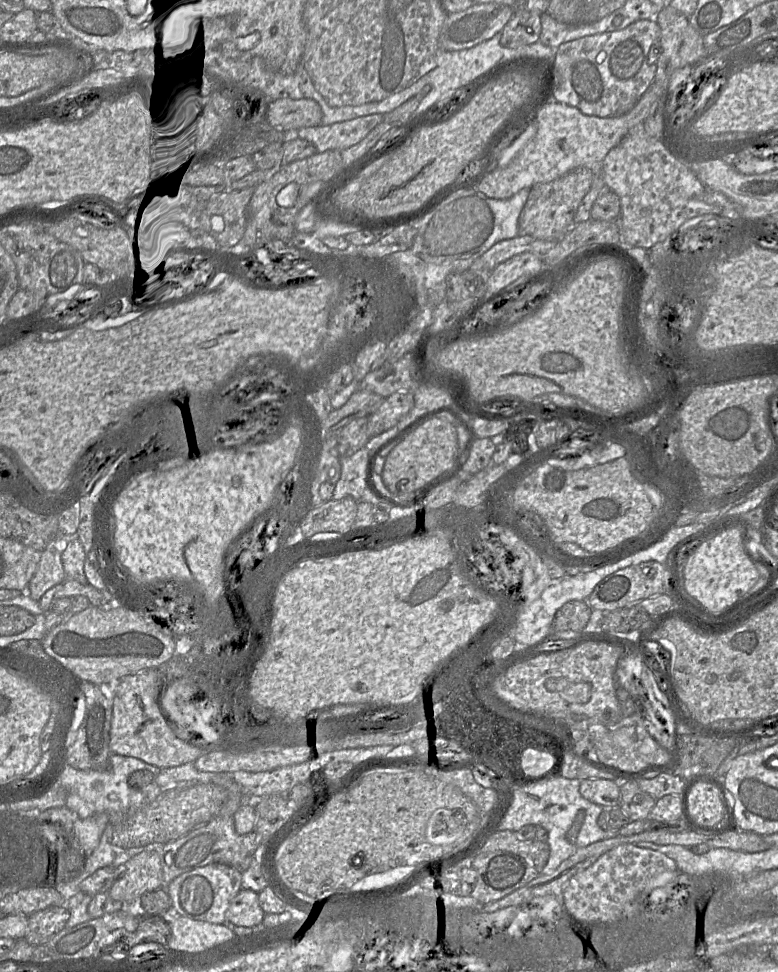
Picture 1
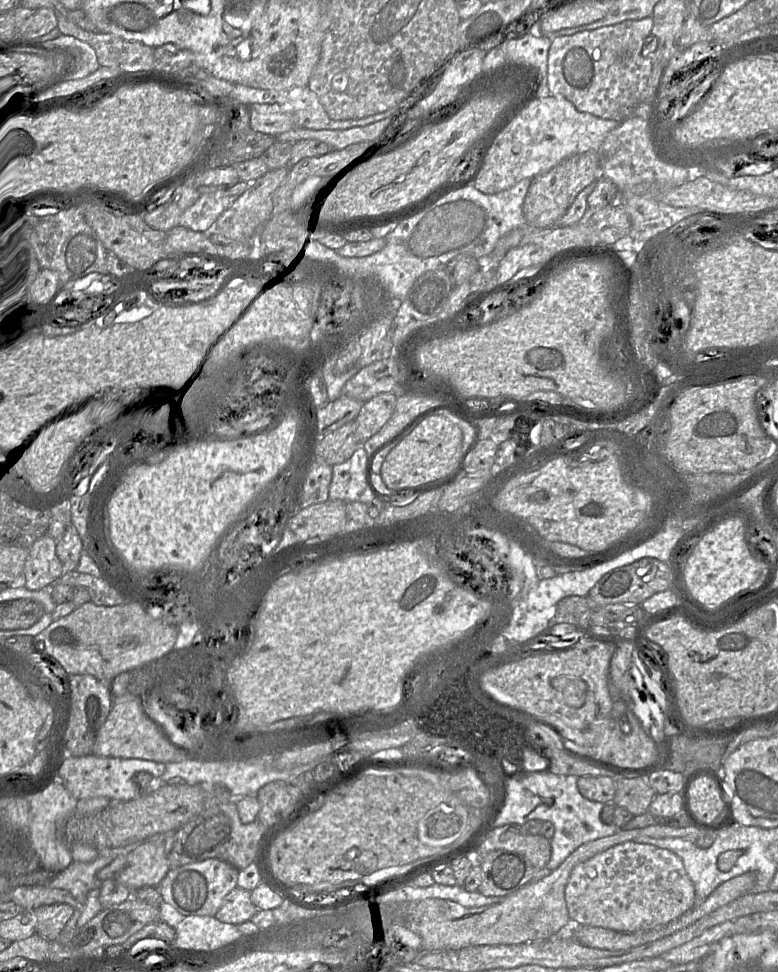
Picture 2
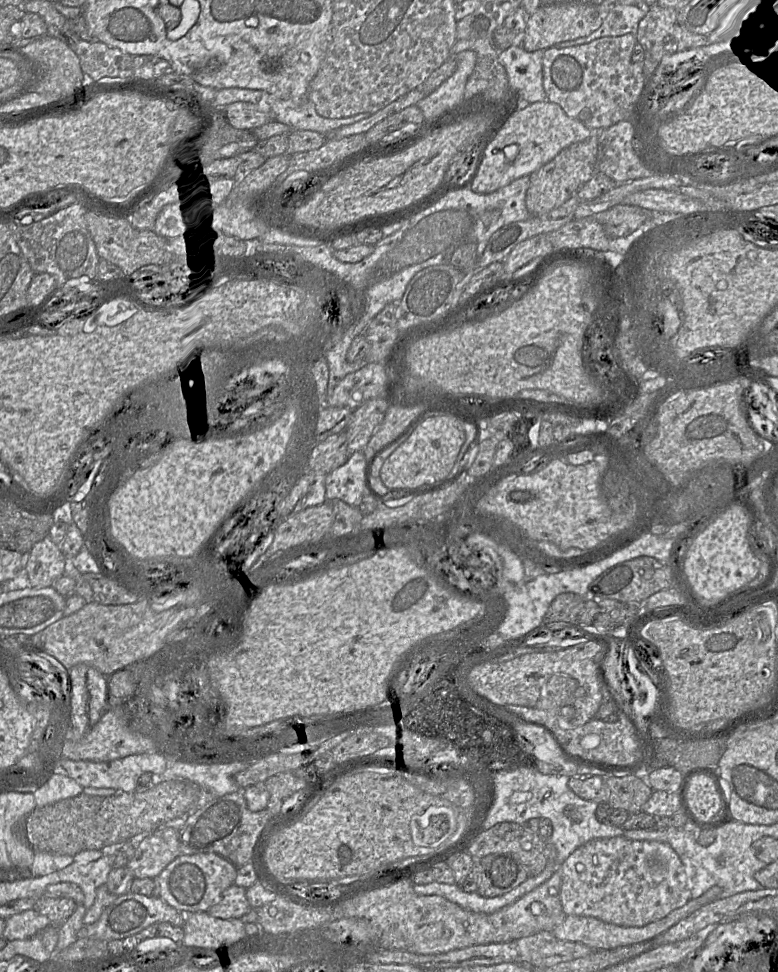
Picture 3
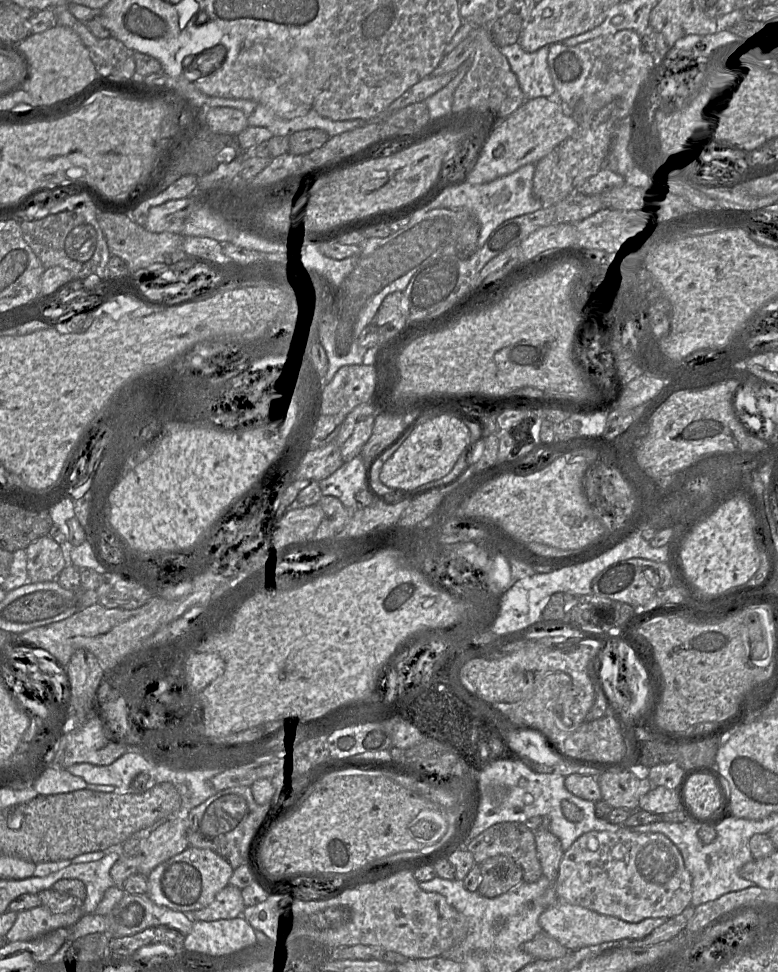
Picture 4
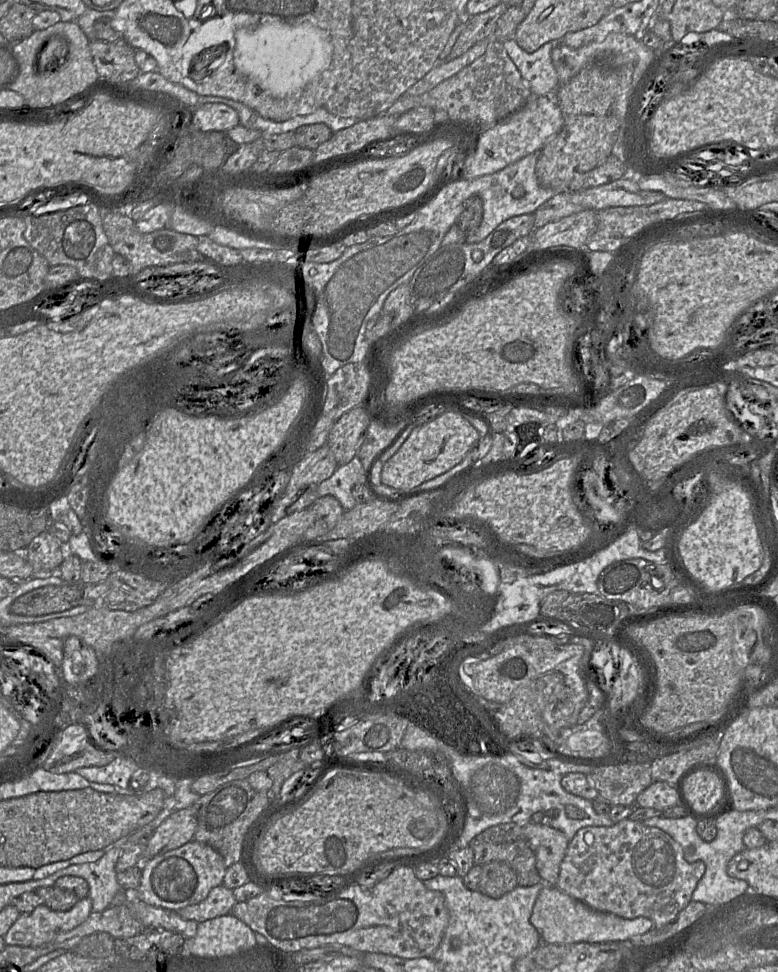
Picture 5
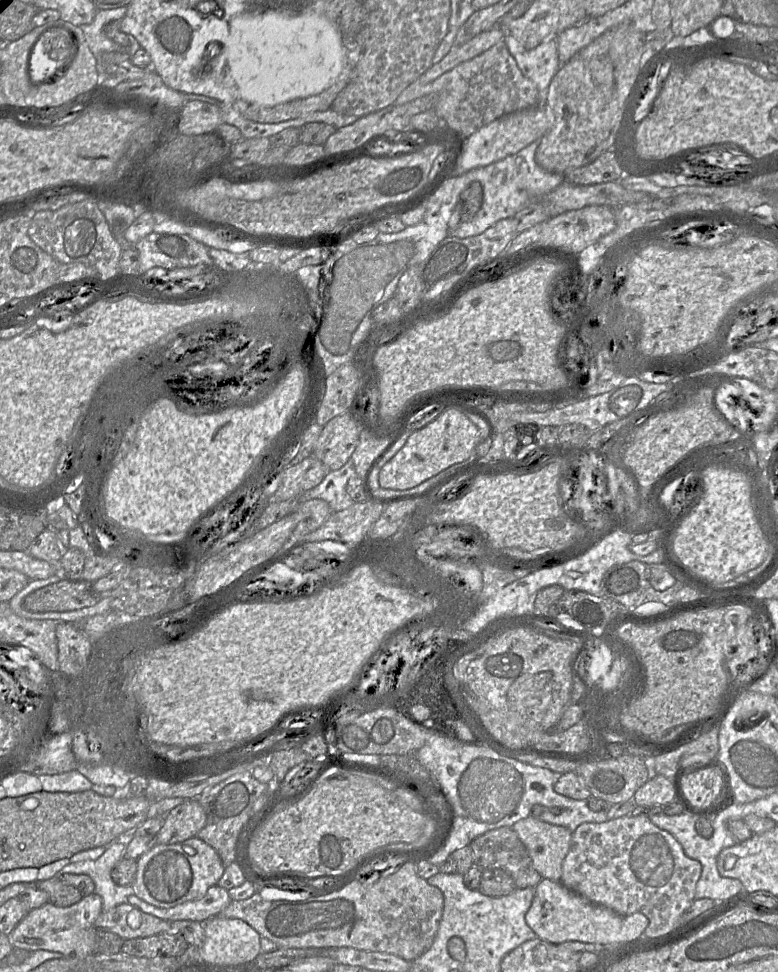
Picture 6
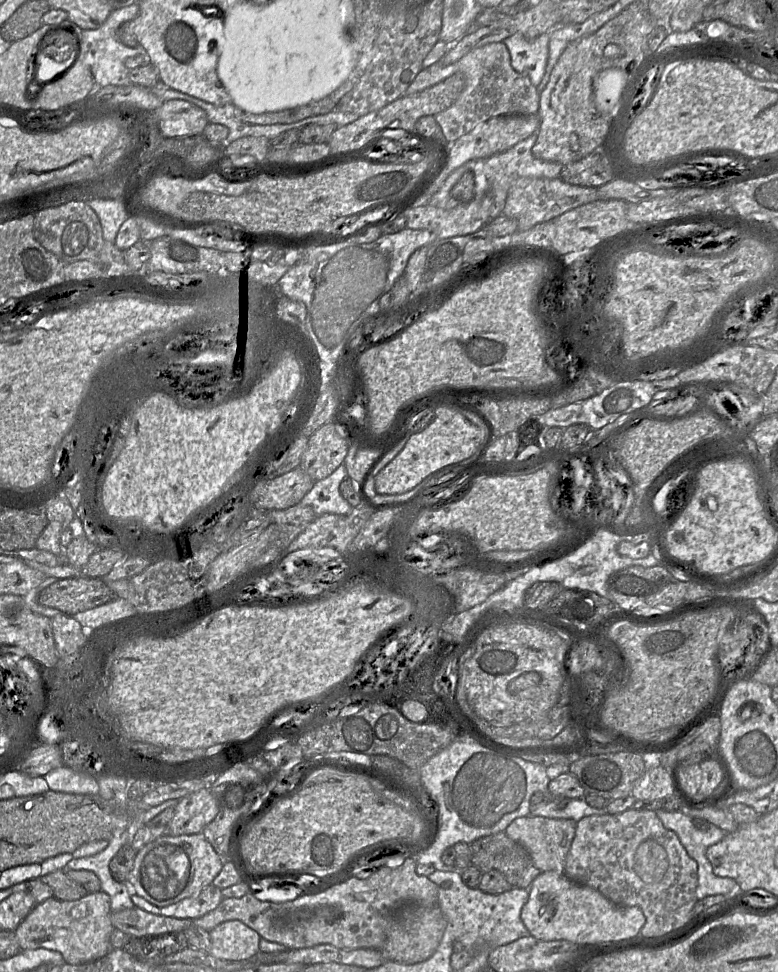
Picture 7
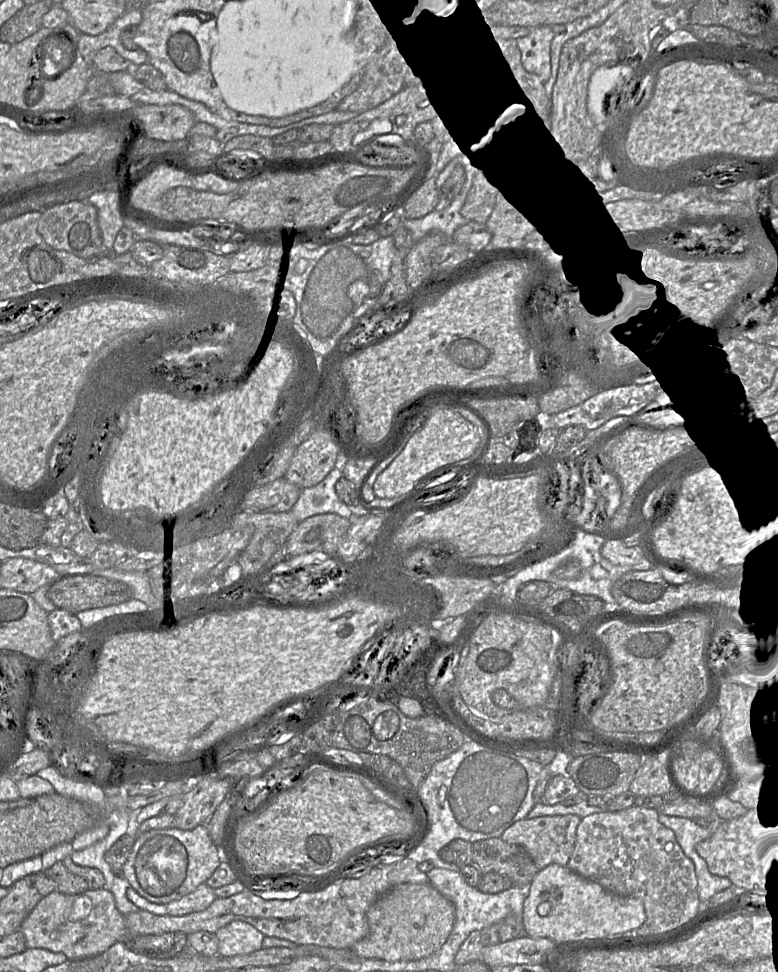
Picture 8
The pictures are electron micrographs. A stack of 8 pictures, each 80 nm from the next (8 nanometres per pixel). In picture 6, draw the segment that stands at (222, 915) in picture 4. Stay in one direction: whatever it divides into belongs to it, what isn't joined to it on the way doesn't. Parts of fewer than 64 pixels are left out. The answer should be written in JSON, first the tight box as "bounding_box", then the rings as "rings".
{"bounding_box":[127,885,231,923],"rings":[[[215,885],[208,889],[207,893],[198,900],[187,901],[171,908],[159,908],[153,906],[130,893],[127,902],[138,907],[145,913],[167,920],[192,920],[200,923],[218,916],[231,902],[228,890]]]}

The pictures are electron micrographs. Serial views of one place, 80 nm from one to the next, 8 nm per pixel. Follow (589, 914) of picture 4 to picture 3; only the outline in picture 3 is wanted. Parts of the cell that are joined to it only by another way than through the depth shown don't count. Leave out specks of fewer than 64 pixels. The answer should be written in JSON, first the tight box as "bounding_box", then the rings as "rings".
{"bounding_box":[552,886,724,949],"rings":[[[713,886],[700,897],[691,898],[685,905],[674,909],[665,917],[642,927],[619,926],[604,922],[595,917],[567,915],[564,921],[553,929],[552,933],[560,940],[580,942],[592,949],[614,949],[625,945],[633,945],[635,943],[654,939],[701,907],[718,899],[724,899],[721,898],[721,892],[721,887]]]}

